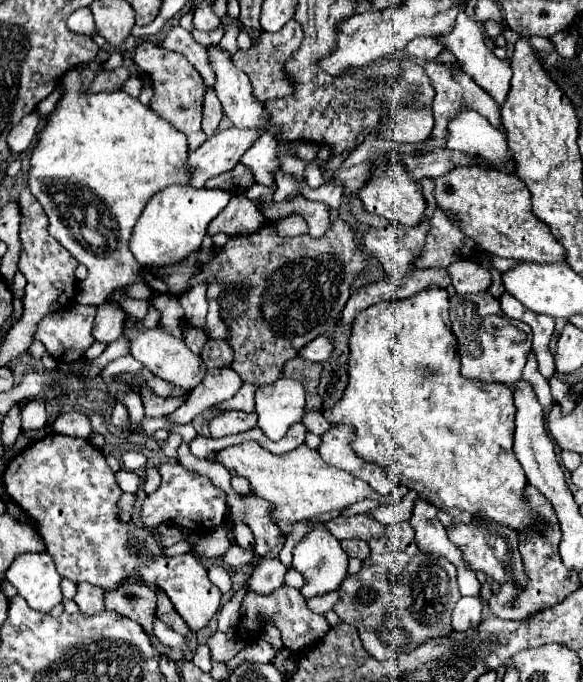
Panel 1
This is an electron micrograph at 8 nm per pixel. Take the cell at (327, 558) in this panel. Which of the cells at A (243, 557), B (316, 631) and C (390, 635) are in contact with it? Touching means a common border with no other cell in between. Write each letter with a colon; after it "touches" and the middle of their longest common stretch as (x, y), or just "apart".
A: apart
B: touches (302, 595)
C: touches (342, 582)

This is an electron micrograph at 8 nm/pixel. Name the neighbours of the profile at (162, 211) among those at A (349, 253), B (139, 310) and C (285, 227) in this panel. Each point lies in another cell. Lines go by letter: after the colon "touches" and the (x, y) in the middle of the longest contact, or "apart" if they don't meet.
A: touches (173, 263)
B: apart
C: apart

